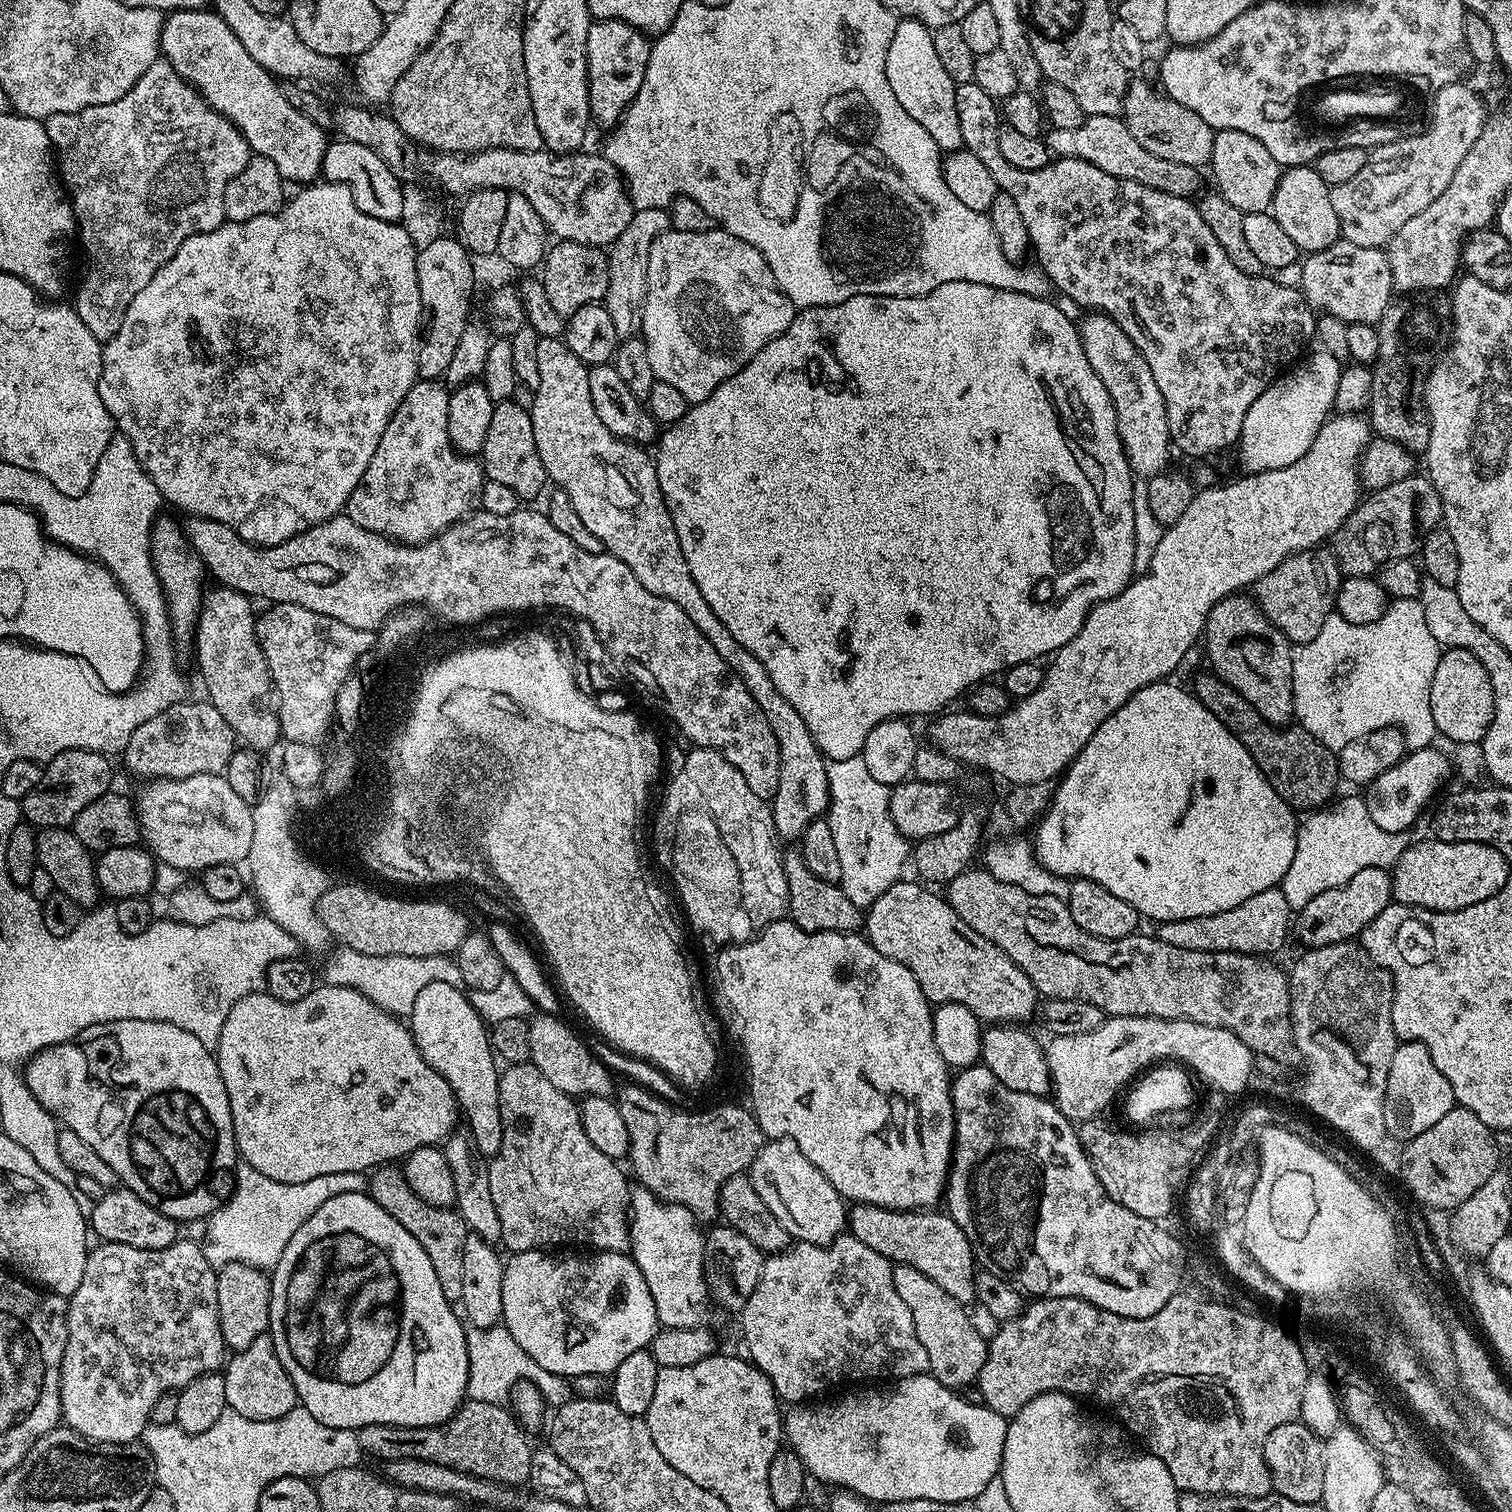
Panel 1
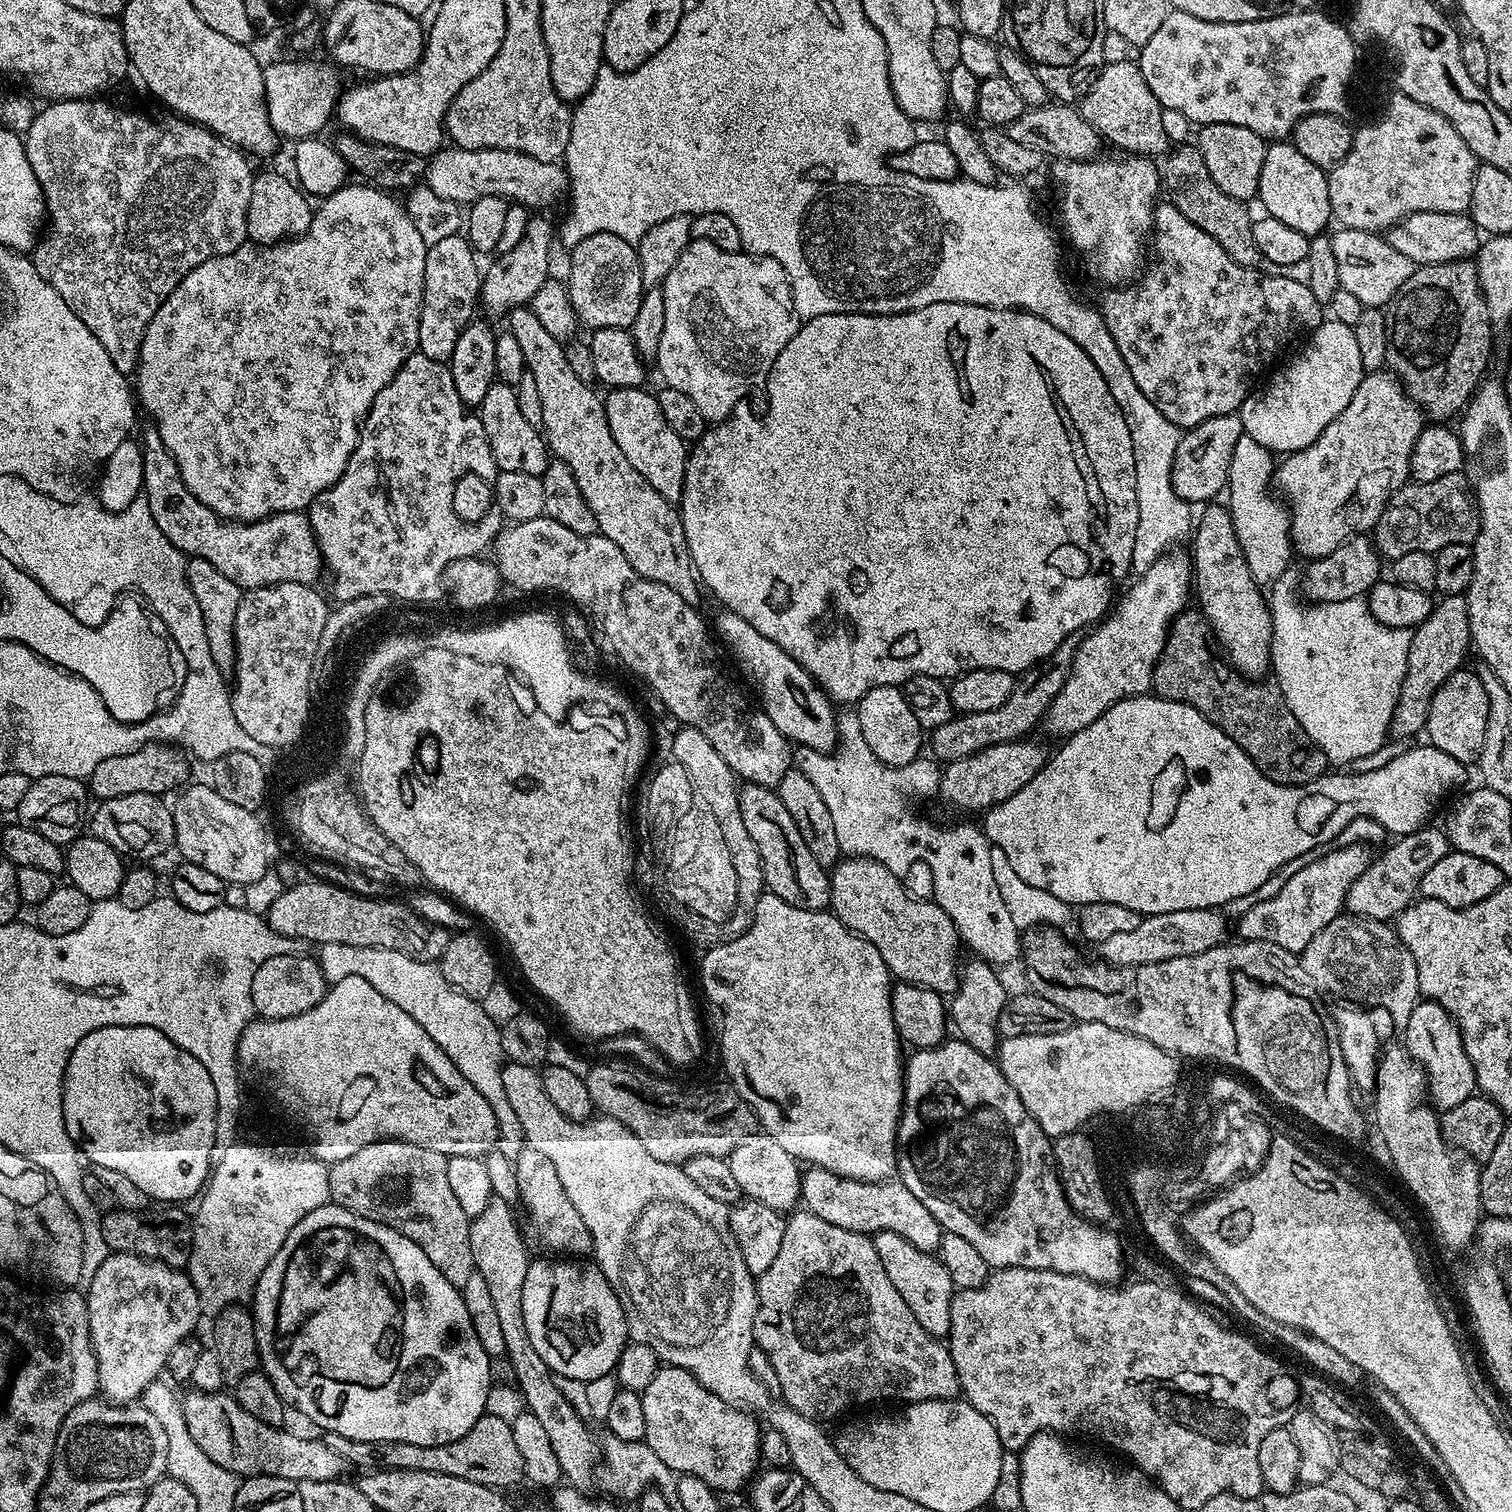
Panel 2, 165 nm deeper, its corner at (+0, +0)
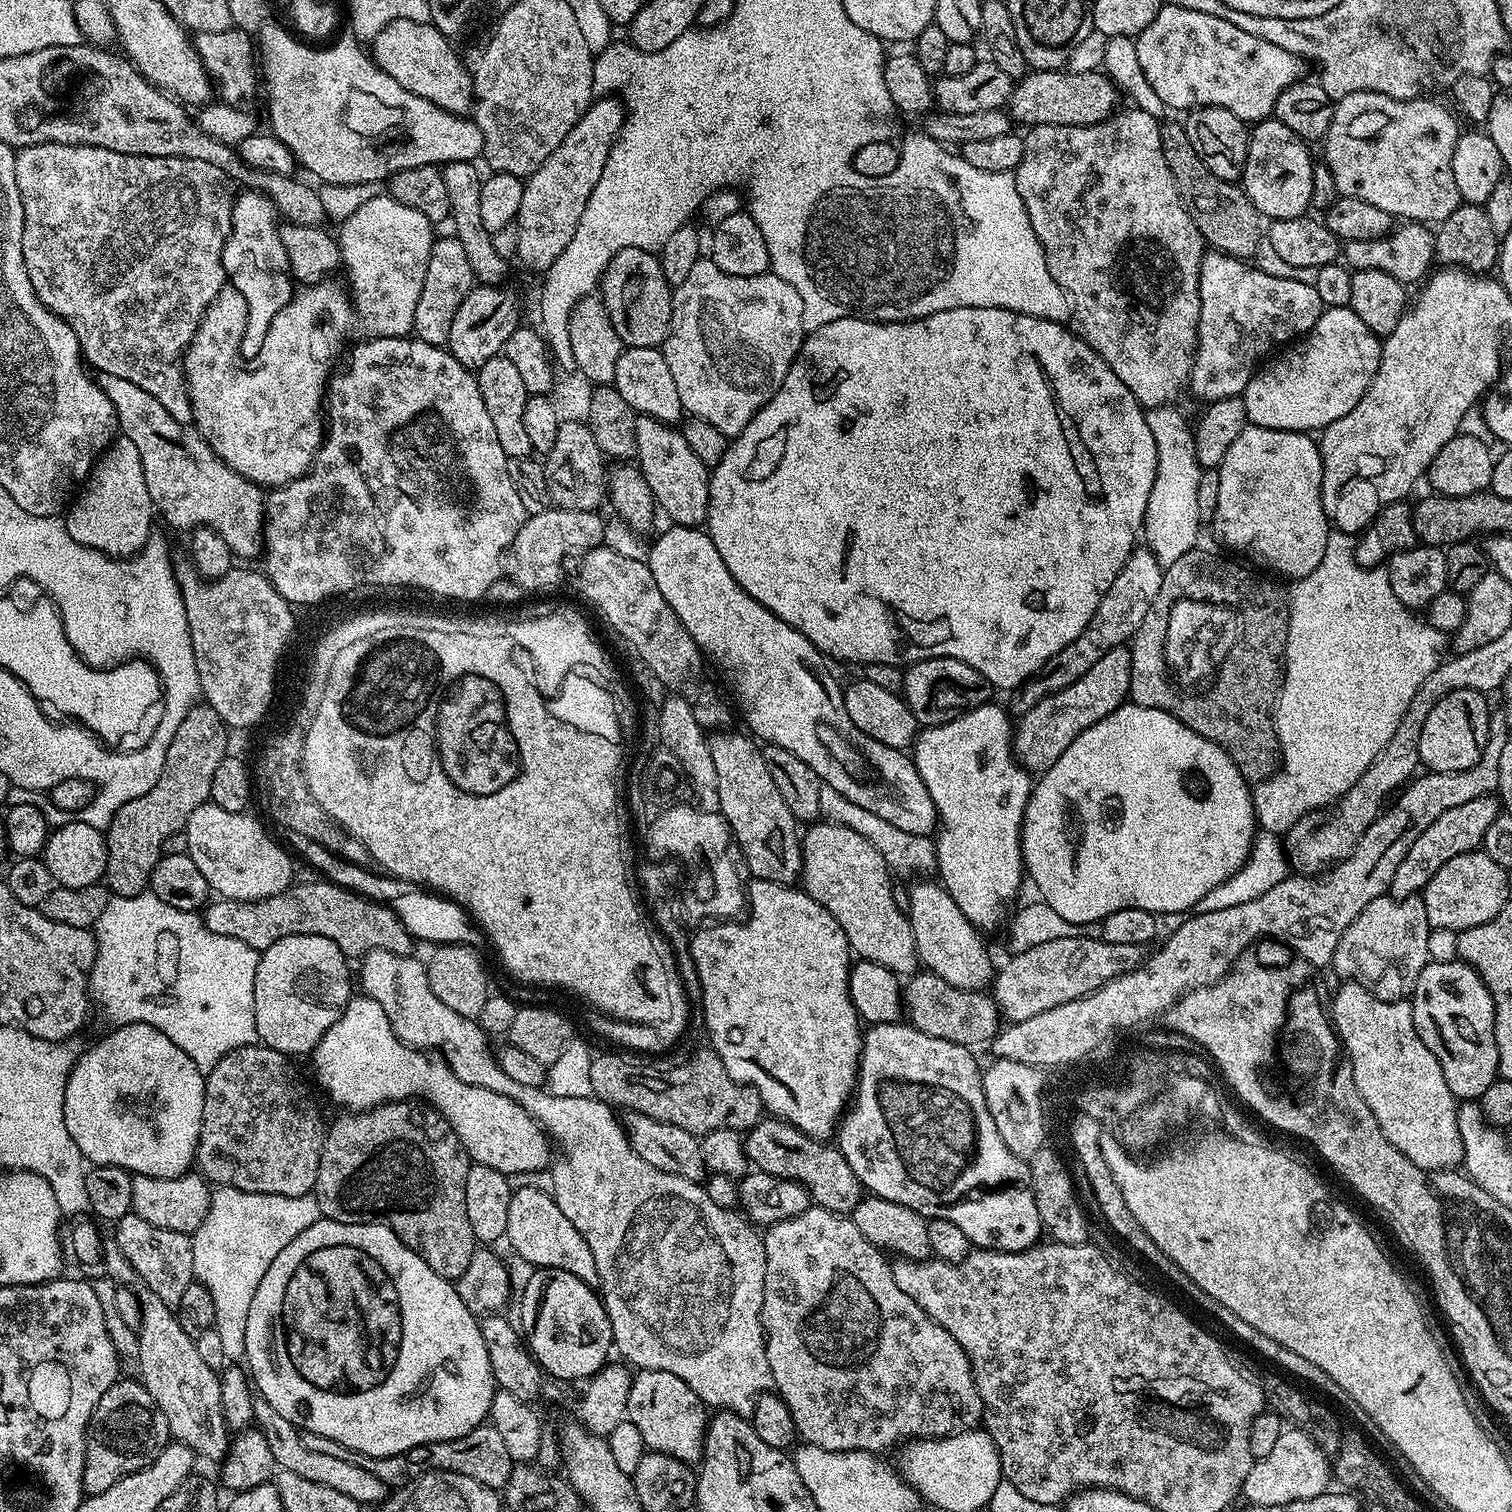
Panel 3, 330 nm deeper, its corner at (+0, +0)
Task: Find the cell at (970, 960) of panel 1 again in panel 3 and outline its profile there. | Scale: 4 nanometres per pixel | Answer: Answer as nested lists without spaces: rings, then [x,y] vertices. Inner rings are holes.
[[[816,822],[809,828],[812,829],[802,836],[803,891],[834,914],[846,934],[849,949],[859,959],[878,962],[878,966],[886,966],[900,978],[913,975],[918,961],[912,924],[906,913],[894,906],[894,876],[882,854],[862,834],[841,824]]]

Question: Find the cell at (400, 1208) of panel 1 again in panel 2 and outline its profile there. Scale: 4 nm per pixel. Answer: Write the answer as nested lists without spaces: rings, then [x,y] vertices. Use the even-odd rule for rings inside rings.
[[[375,1140],[372,1144],[362,1146],[362,1150],[357,1150],[355,1154],[350,1154],[350,1158],[342,1158],[342,1162],[329,1167],[331,1203],[342,1206],[362,1218],[370,1218],[378,1221],[379,1224],[385,1224],[398,1230],[398,1234],[413,1240],[426,1254],[426,1258],[430,1258],[430,1262],[434,1262],[434,1266],[438,1266],[438,1270],[442,1274],[442,1278],[446,1278],[446,1282],[450,1282],[455,1288],[462,1290],[474,1270],[472,1255],[470,1254],[470,1217],[466,1214],[466,1210],[462,1210],[462,1205],[458,1202],[457,1196],[454,1195],[454,1189],[451,1188],[449,1179],[446,1178],[447,1165],[448,1157],[438,1154],[438,1150],[426,1150],[426,1146],[414,1146],[414,1142],[406,1142],[405,1140]]]

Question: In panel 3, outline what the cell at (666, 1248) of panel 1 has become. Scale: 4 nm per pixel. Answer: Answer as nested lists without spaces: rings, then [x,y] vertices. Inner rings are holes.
[[[377,948],[367,952],[362,957],[360,976],[358,972],[363,995],[374,998],[386,1010],[386,1018],[390,1018],[390,1026],[403,1044],[417,1050],[435,1050],[464,1084],[482,1086],[494,1090],[494,1094],[514,1098],[551,1137],[559,1155],[560,1152],[564,1155],[551,1165],[550,1191],[558,1210],[574,1222],[574,1230],[586,1238],[586,1246],[594,1254],[615,1351],[620,1351],[633,1369],[666,1370],[666,1374],[682,1378],[709,1409],[751,1417],[757,1398],[773,1387],[764,1345],[764,1324],[760,1320],[766,1282],[763,1235],[739,1211],[718,1206],[703,1183],[654,1170],[650,1162],[642,1162],[632,1149],[613,1105],[596,1099],[595,1095],[562,1098],[544,1088],[514,1082],[502,1070],[496,1052],[488,1049],[489,1034],[473,1017],[454,1014],[450,1006],[438,999],[438,994],[430,990],[425,961],[416,959],[415,955],[390,954],[390,950]]]

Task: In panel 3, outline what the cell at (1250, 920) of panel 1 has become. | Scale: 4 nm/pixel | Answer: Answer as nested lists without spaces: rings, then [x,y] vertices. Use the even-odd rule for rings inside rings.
[[[1090,937],[1057,938],[1013,955],[1010,962],[997,971],[992,983],[992,997],[1007,1021],[1016,1023],[1034,1018],[1034,1014],[1042,1014],[1042,1010],[1088,996],[1106,982],[1134,970],[1142,963],[1140,954],[1141,946],[1114,946]]]

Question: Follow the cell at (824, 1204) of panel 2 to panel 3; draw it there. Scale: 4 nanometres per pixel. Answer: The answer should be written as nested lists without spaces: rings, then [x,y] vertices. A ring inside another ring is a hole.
[[[765,1118],[748,1129],[742,1140],[753,1169],[774,1174],[778,1178],[796,1180],[812,1196],[815,1207],[831,1212],[851,1214],[862,1198],[862,1189],[850,1162],[841,1154],[839,1147],[807,1136],[798,1126],[785,1120]]]

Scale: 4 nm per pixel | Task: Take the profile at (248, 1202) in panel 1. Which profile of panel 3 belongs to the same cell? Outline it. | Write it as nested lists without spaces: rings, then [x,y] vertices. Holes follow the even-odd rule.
[[[217,1187],[212,1194],[206,1218],[198,1230],[191,1233],[192,1249],[194,1250],[194,1266],[197,1270],[204,1268],[202,1282],[214,1302],[214,1327],[222,1334],[222,1350],[225,1357],[232,1362],[244,1360],[246,1350],[246,1314],[250,1314],[250,1302],[254,1302],[254,1290],[258,1290],[258,1282],[262,1282],[266,1270],[270,1270],[270,1262],[302,1234],[302,1230],[310,1230],[322,1219],[320,1207],[315,1195],[309,1194],[290,1198],[282,1194],[258,1194],[237,1188]]]

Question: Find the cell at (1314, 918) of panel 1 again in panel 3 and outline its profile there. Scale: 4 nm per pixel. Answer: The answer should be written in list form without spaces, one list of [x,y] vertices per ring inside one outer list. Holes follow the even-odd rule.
[[[1489,794],[1482,798],[1474,798],[1474,802],[1465,802],[1463,806],[1454,806],[1454,810],[1446,810],[1446,814],[1434,818],[1434,822],[1426,826],[1422,834],[1418,834],[1414,846],[1406,850],[1406,858],[1398,862],[1398,870],[1394,870],[1392,879],[1391,895],[1401,900],[1423,893],[1430,878],[1434,878],[1434,874],[1438,874],[1438,870],[1442,870],[1442,866],[1446,866],[1450,858],[1458,858],[1458,854],[1475,852],[1483,845],[1486,829],[1501,812],[1501,801],[1495,795]]]

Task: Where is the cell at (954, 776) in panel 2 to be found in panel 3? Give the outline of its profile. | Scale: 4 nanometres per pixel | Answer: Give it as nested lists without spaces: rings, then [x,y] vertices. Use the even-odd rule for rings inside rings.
[[[1123,645],[1115,647],[1078,681],[1058,692],[1048,693],[1030,711],[1023,713],[1013,733],[1017,761],[1034,774],[1043,774],[1049,769],[1082,730],[1089,729],[1125,703],[1129,697],[1131,665],[1131,651]]]

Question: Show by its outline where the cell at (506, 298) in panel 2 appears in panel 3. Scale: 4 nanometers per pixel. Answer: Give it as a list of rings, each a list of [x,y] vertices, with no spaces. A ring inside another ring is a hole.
[[[596,98],[582,114],[582,118],[562,138],[558,150],[534,170],[532,176],[524,180],[524,193],[522,194],[522,206],[518,206],[516,215],[516,225],[518,226],[518,246],[516,247],[515,259],[521,260],[528,268],[533,268],[537,274],[547,272],[548,268],[566,250],[570,238],[574,238],[574,230],[578,230],[578,222],[582,222],[582,210],[586,210],[586,202],[590,202],[590,194],[594,194],[594,186],[598,186],[598,178],[602,178],[602,170],[606,166],[606,158],[614,146],[616,137],[624,129],[626,119],[626,109],[619,99],[616,98]]]

